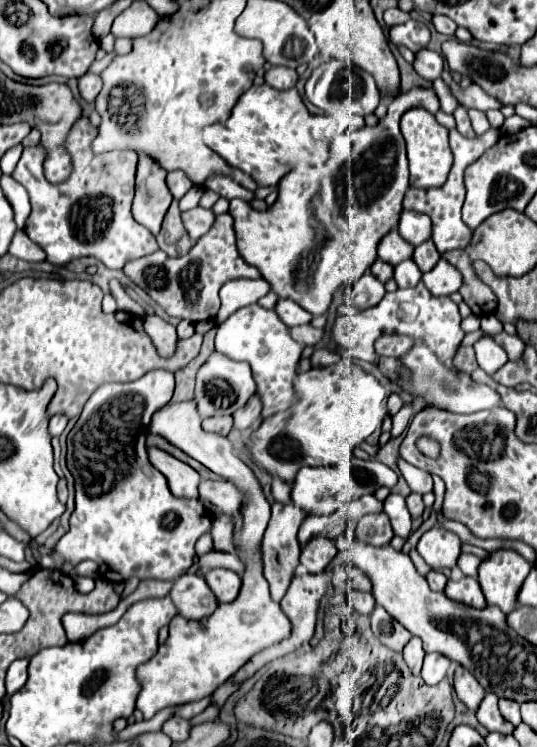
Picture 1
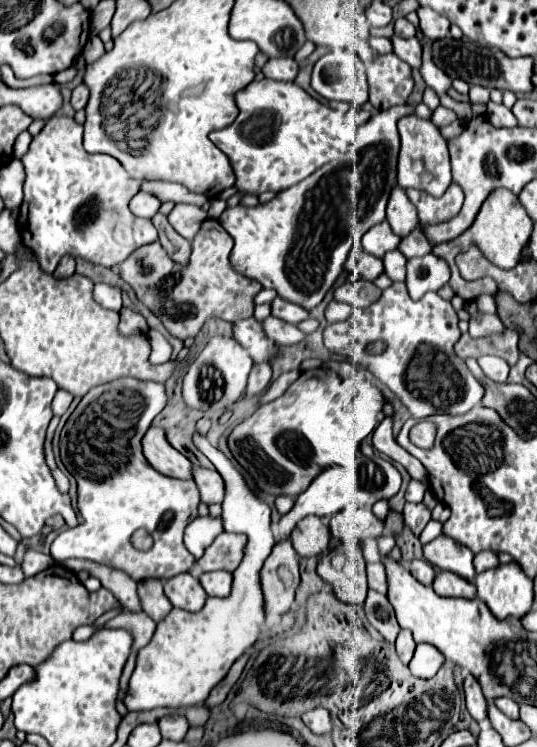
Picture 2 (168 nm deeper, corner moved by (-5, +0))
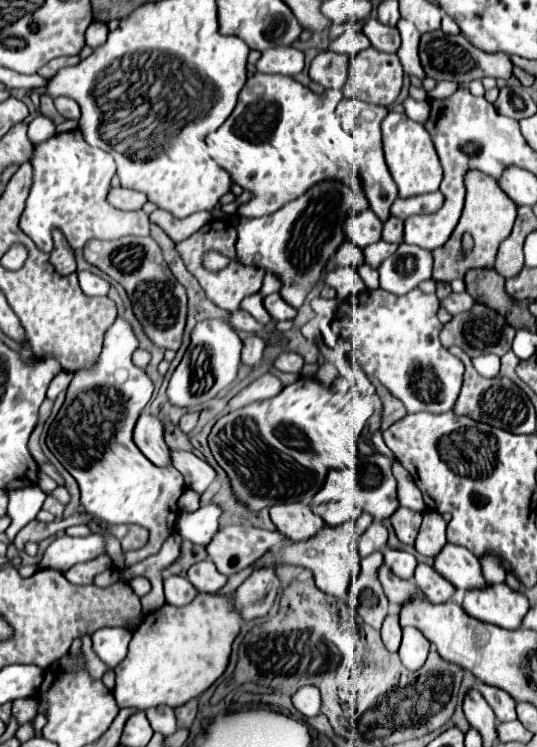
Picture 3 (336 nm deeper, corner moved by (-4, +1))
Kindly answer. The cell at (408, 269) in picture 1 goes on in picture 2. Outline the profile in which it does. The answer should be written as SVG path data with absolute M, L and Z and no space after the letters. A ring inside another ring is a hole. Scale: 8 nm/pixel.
M398 250L386 252L382 256L382 264L384 264L384 274L392 282L402 282L404 280L404 274L406 274L406 258L402 256L402 252L398 252Z

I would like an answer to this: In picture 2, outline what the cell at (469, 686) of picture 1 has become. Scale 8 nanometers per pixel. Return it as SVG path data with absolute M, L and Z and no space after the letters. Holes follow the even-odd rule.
M466 676L464 680L464 694L466 694L466 710L476 722L482 722L488 718L488 702L480 690L480 684L474 680L474 676Z

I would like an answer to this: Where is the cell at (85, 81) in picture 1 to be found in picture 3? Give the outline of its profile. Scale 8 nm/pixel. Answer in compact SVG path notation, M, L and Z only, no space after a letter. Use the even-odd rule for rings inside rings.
M55 97L55 107L61 115L65 115L65 119L79 119L79 105L69 99L69 97Z

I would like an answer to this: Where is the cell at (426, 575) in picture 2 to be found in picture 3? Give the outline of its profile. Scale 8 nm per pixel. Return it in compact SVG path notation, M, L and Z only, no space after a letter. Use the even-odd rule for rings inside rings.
M383 547L383 555L385 555L385 563L391 565L391 569L403 577L403 579L413 579L415 567L417 567L417 559L411 553L405 551L395 551L395 549L387 549Z

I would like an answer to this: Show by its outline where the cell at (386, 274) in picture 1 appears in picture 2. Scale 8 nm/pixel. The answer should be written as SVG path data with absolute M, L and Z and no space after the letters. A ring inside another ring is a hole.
M362 252L356 260L352 258L352 268L364 278L364 280L374 280L376 276L380 276L384 272L382 268L382 260L372 256L372 254L366 254Z

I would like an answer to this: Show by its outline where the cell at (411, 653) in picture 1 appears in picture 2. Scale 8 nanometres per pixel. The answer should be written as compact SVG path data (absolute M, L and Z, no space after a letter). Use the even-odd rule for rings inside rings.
M400 630L400 636L396 638L396 652L398 652L398 656L404 664L410 662L412 654L414 654L414 648L416 648L416 642L414 642L412 634L408 630Z

